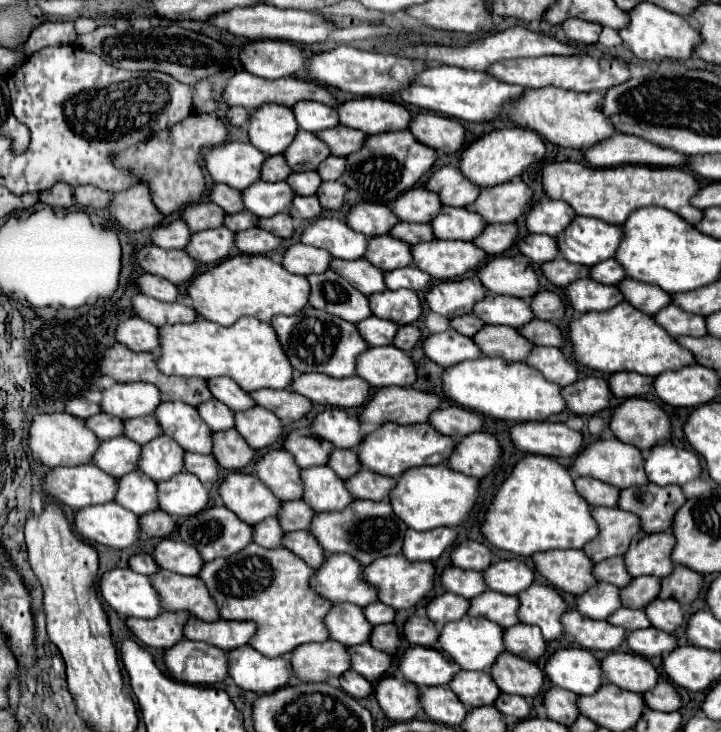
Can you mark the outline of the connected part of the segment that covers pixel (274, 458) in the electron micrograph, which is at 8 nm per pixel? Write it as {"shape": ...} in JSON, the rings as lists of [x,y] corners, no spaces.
{"shape":[[[273,448],[255,460],[253,472],[257,478],[279,498],[279,500],[299,500],[303,494],[303,484],[299,476],[299,466],[293,462],[289,452]]]}

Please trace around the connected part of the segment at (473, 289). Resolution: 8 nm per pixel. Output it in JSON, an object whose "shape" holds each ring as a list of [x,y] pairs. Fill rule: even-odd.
{"shape":[[[477,278],[463,280],[447,280],[431,286],[425,296],[427,306],[433,312],[439,312],[445,318],[455,318],[473,312],[473,304],[479,302],[487,290],[479,284]]]}

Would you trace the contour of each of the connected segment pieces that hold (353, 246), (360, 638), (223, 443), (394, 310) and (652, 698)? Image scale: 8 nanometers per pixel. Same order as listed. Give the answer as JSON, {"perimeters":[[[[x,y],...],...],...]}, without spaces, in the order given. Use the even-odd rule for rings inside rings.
{"perimeters":[[[[317,218],[301,234],[301,242],[327,250],[333,258],[357,260],[365,254],[367,240],[337,218]]],[[[333,604],[325,616],[325,628],[329,630],[329,638],[355,646],[369,642],[371,624],[367,622],[363,610],[355,604]]],[[[235,428],[213,432],[213,456],[225,470],[241,470],[255,458],[255,450],[241,438]]],[[[385,290],[369,296],[373,316],[395,324],[413,324],[421,314],[421,302],[413,290]]],[[[661,678],[651,692],[645,692],[643,700],[647,708],[659,710],[659,712],[673,712],[673,710],[679,710],[681,706],[681,696],[673,688],[673,684],[667,682],[665,678]]]]}

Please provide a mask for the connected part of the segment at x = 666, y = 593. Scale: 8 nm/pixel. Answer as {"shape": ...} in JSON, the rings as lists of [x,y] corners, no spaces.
{"shape":[[[675,566],[671,576],[665,576],[661,580],[661,594],[659,598],[673,598],[679,604],[691,604],[701,590],[703,576],[685,568],[685,566]]]}

